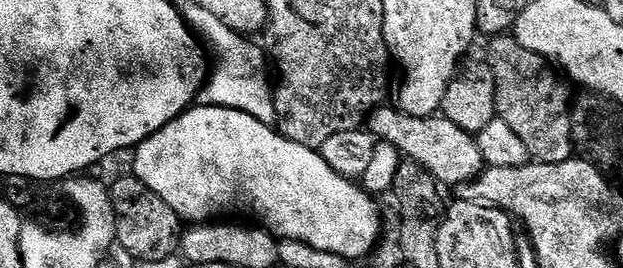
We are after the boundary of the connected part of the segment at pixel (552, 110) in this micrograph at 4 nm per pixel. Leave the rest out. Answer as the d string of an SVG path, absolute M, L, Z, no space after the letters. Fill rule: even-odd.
M499 35L492 41L495 42L491 45L489 76L495 83L495 112L498 120L509 125L517 139L521 139L527 148L528 158L538 164L552 165L572 160L573 97L567 94L563 86L564 78L541 55L521 47L514 36Z

